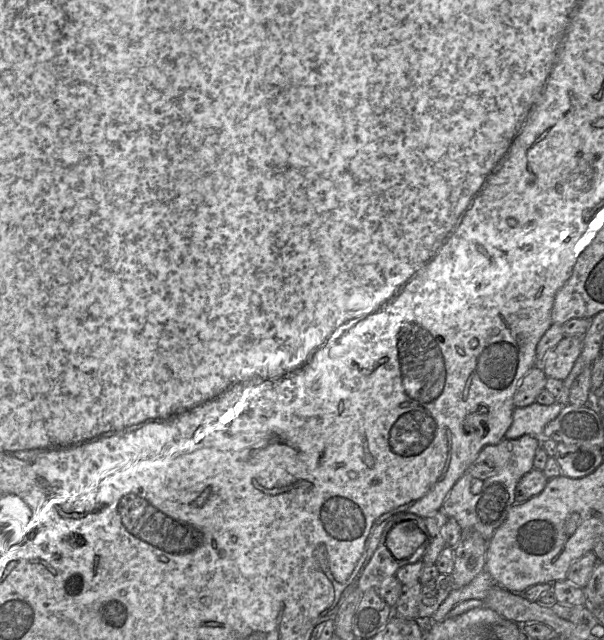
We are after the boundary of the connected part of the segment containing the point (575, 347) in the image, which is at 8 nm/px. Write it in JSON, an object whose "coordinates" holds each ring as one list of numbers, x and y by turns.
{"coordinates":[[564,336,555,347,548,351,540,368,547,378,564,381,581,354,582,348,582,336]]}

